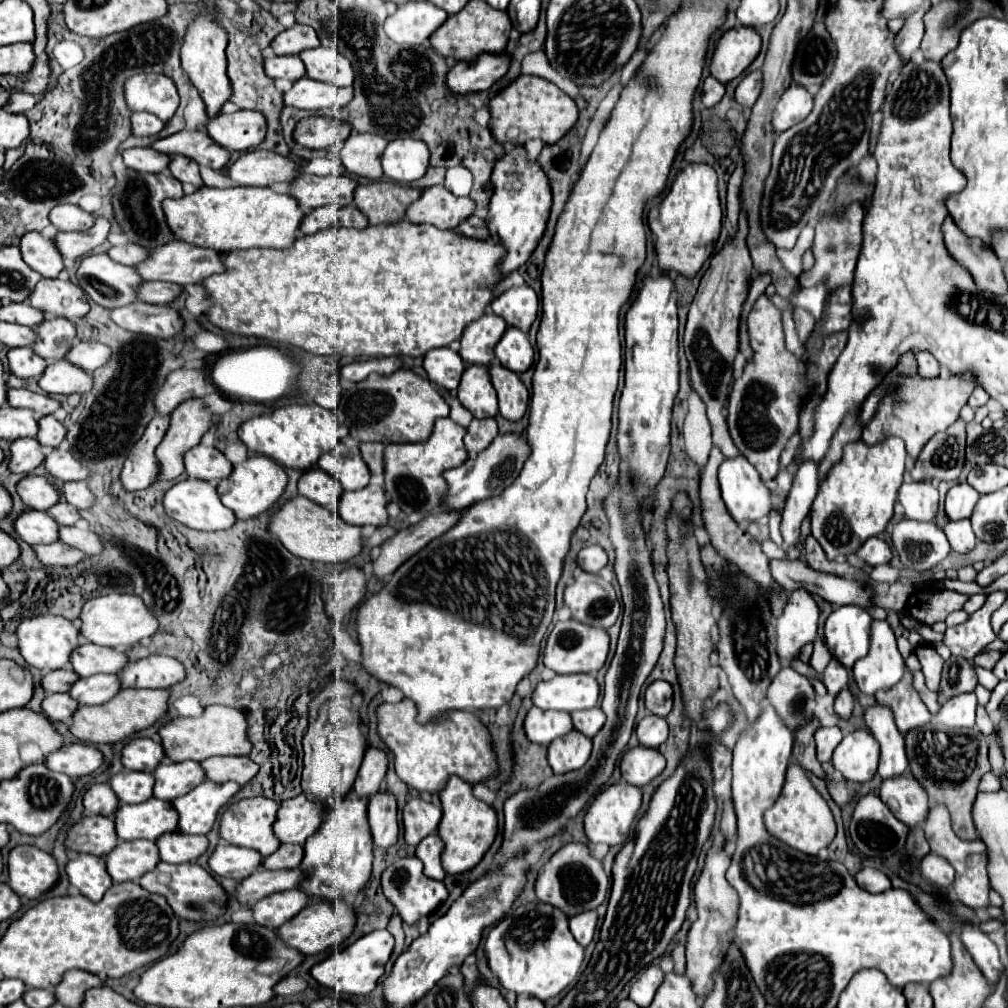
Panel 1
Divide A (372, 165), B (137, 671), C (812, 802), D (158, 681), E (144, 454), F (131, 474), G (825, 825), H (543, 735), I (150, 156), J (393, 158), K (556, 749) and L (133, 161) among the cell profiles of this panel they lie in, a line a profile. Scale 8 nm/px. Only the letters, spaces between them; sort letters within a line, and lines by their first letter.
A
B D
C G
E F
H
I L
J
K

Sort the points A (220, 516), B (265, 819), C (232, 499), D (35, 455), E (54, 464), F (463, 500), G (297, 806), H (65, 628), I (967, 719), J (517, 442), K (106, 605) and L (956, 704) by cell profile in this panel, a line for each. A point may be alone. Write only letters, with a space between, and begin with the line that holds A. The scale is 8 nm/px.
A
B
C
D
E
F J
G
H
I L
K

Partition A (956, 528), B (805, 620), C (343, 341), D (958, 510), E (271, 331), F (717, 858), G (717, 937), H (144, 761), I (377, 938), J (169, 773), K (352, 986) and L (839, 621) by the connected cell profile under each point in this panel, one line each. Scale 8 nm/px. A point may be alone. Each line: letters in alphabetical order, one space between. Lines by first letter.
A
B
C E
D
F G
H
I K
J
L

